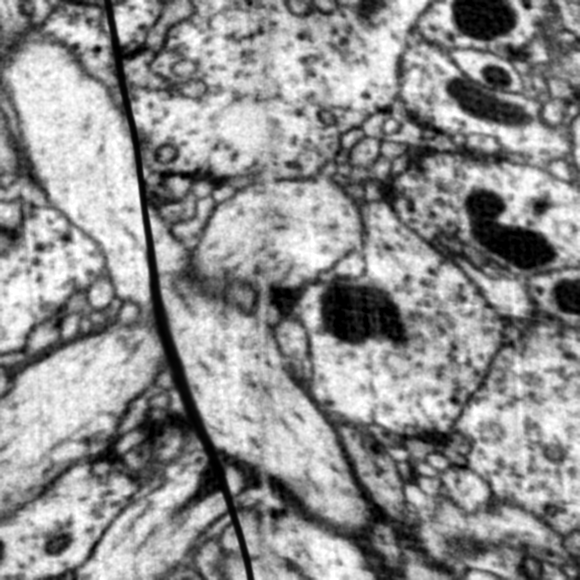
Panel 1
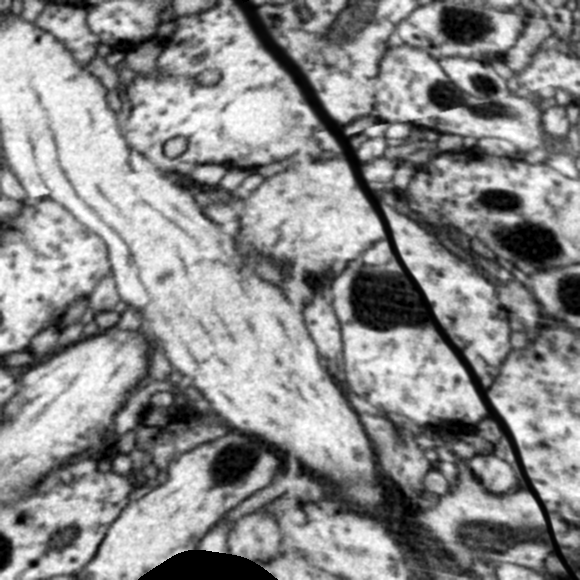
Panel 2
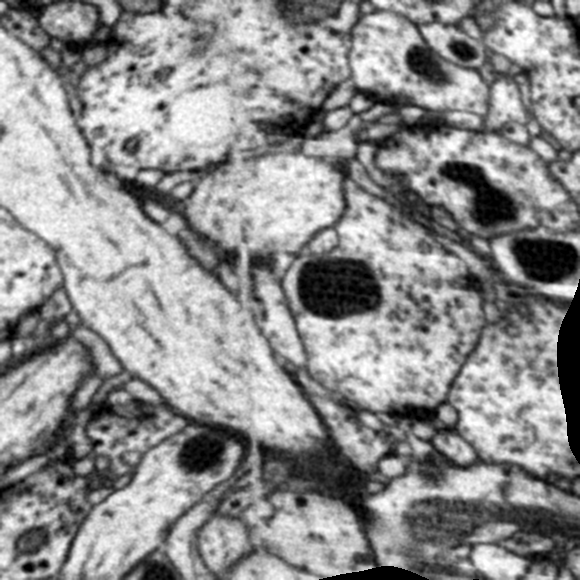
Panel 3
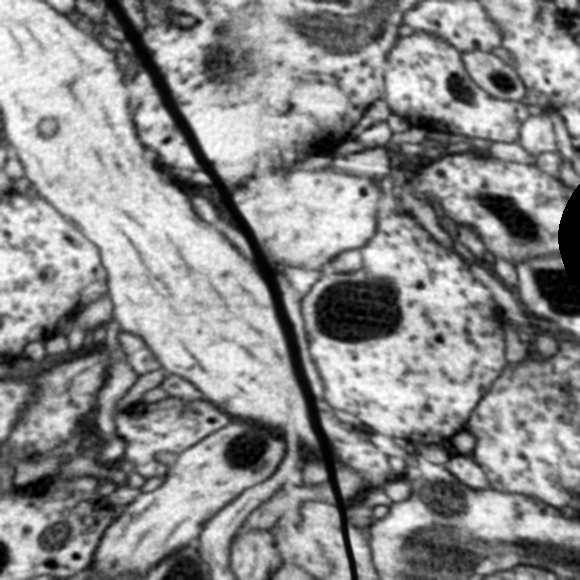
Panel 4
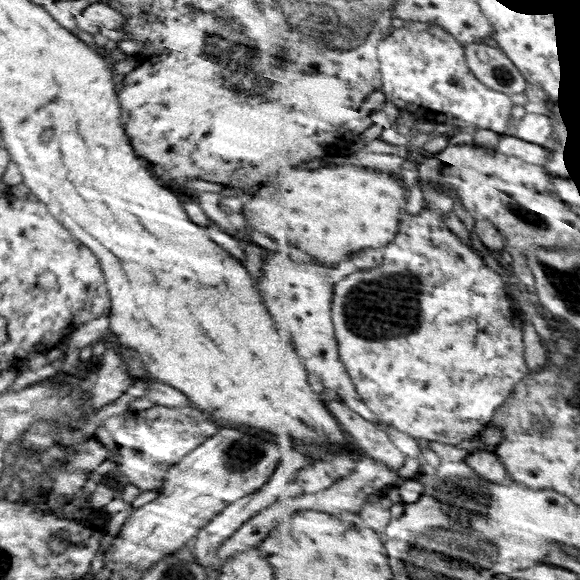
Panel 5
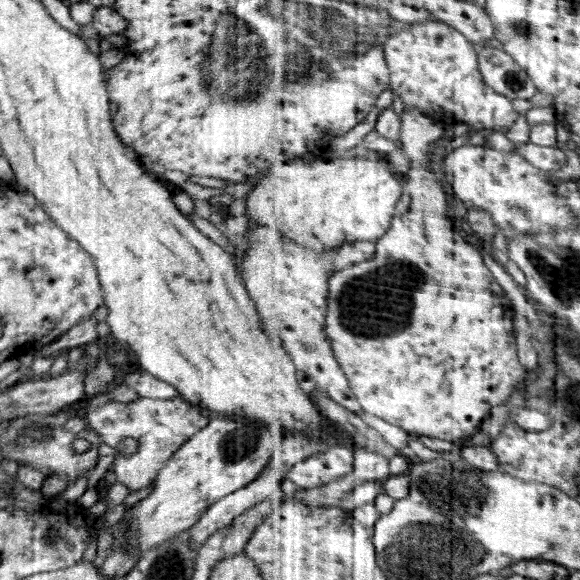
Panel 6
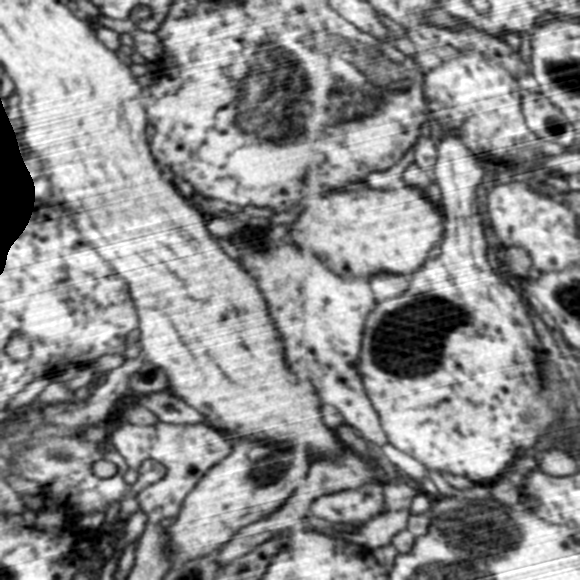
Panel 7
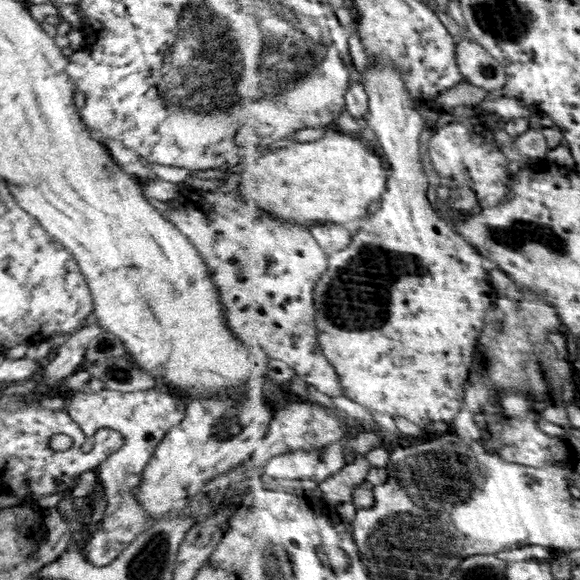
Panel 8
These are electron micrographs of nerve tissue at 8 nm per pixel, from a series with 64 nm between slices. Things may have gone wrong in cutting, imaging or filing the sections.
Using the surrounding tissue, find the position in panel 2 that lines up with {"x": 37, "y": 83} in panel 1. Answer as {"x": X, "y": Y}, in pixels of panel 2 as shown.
{"x": 24, "y": 84}

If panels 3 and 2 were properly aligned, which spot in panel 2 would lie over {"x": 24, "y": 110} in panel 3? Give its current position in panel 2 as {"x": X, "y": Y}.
{"x": 61, "y": 109}

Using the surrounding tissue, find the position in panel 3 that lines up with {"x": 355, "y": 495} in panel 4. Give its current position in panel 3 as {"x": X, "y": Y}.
{"x": 345, "y": 472}

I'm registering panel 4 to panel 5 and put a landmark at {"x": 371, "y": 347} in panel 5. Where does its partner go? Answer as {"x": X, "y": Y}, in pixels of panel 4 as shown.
{"x": 349, "y": 348}

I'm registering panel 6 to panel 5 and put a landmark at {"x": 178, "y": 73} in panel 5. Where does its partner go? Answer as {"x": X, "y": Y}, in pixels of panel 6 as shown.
{"x": 169, "y": 69}

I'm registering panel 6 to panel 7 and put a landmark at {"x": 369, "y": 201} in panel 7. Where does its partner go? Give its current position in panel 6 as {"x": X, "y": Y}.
{"x": 333, "y": 166}

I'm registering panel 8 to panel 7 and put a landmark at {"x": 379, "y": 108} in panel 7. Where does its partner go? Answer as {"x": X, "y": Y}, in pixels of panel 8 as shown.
{"x": 309, "y": 63}

